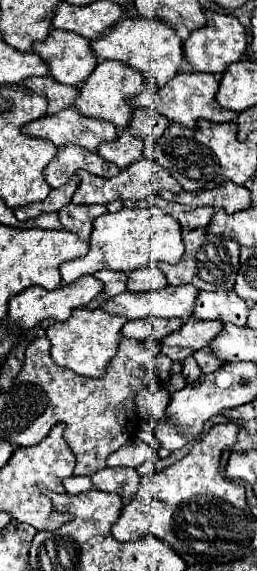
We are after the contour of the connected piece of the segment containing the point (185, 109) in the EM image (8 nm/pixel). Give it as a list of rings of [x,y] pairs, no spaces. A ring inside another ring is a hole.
[[[190,72],[190,74],[176,74],[170,82],[166,82],[166,86],[158,88],[156,92],[142,92],[138,96],[134,96],[128,104],[132,108],[136,106],[144,106],[144,108],[152,108],[156,112],[160,112],[162,116],[166,116],[170,122],[178,122],[184,126],[196,126],[198,118],[206,118],[210,122],[232,122],[236,120],[236,114],[230,110],[224,110],[216,104],[214,94],[218,92],[218,80],[212,74],[202,74],[202,72]]]

